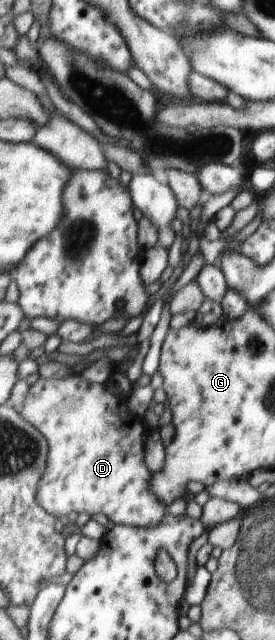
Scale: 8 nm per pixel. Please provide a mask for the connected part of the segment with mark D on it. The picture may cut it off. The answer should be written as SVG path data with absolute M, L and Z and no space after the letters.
M74 373L64 379L39 378L28 387L18 412L46 439L47 469L37 493L44 511L60 519L68 519L70 513L88 513L90 516L102 513L112 523L132 527L156 527L166 517L166 505L148 491L151 471L144 465L144 431L138 417L128 411L123 396L112 395L103 383L88 383Z

